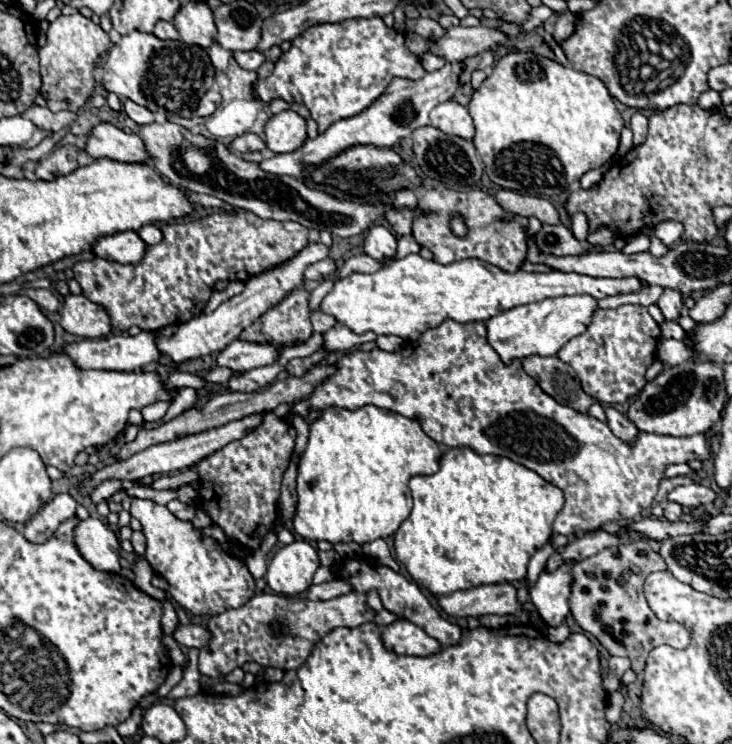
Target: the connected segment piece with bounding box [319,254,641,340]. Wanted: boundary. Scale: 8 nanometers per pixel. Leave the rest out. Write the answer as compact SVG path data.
M409 254L401 260L383 266L373 274L353 272L339 278L331 292L321 300L319 310L335 316L335 320L355 334L373 330L375 334L393 334L405 340L417 340L427 326L435 328L445 318L455 322L485 322L509 308L539 302L565 294L589 294L593 298L605 298L613 294L637 292L641 284L637 278L593 278L575 272L503 272L497 266L481 262L477 258L461 260L453 264L437 264L425 260L419 254Z

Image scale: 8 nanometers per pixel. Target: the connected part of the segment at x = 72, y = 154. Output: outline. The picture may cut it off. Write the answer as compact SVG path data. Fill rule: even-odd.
M71 144L57 146L51 156L43 158L35 170L35 176L39 180L55 180L59 176L65 176L77 168L77 148Z

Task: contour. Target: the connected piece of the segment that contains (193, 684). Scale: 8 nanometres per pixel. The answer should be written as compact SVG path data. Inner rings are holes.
M191 648L187 654L189 658L189 666L181 678L181 682L167 694L167 698L171 700L177 700L177 698L183 698L183 696L193 696L193 694L199 694L201 692L201 674L197 670L197 656L199 656L199 650L197 648Z

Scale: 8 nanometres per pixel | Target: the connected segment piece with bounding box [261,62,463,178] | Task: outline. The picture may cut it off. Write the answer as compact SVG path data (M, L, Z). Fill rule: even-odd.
M447 62L443 68L439 68L435 72L427 72L419 80L395 78L387 86L387 90L379 96L379 100L375 100L365 112L361 112L353 118L345 118L345 120L335 122L325 134L319 134L315 140L307 140L295 152L277 154L271 160L263 160L261 168L265 172L273 172L273 174L287 174L287 176L295 176L295 178L301 176L303 178L303 176L307 176L307 172L313 166L323 164L325 160L333 158L335 154L339 154L341 150L345 150L349 146L375 144L379 148L393 148L395 144L399 144L401 138L409 138L415 128L427 126L429 124L429 112L437 104L453 98L453 94L461 86L459 84L461 72L463 72L463 62L459 62L459 70L451 62Z

